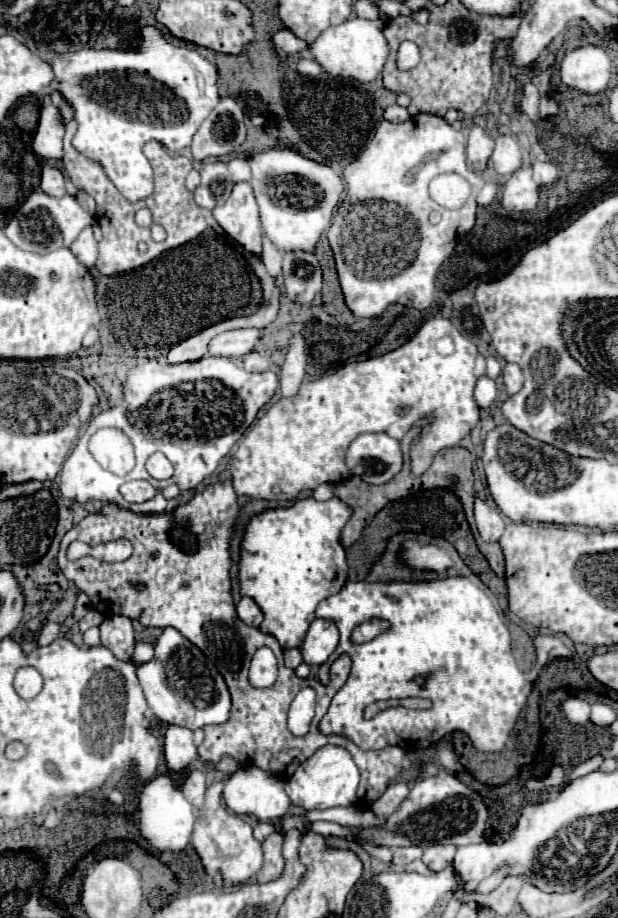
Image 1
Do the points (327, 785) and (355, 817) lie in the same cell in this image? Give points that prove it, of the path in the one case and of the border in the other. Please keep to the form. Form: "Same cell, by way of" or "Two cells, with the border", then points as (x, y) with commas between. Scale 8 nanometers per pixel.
Two cells, with the border (304, 812), (312, 810), (329, 810), (330, 808), (337, 807), (347, 808), (358, 806)

